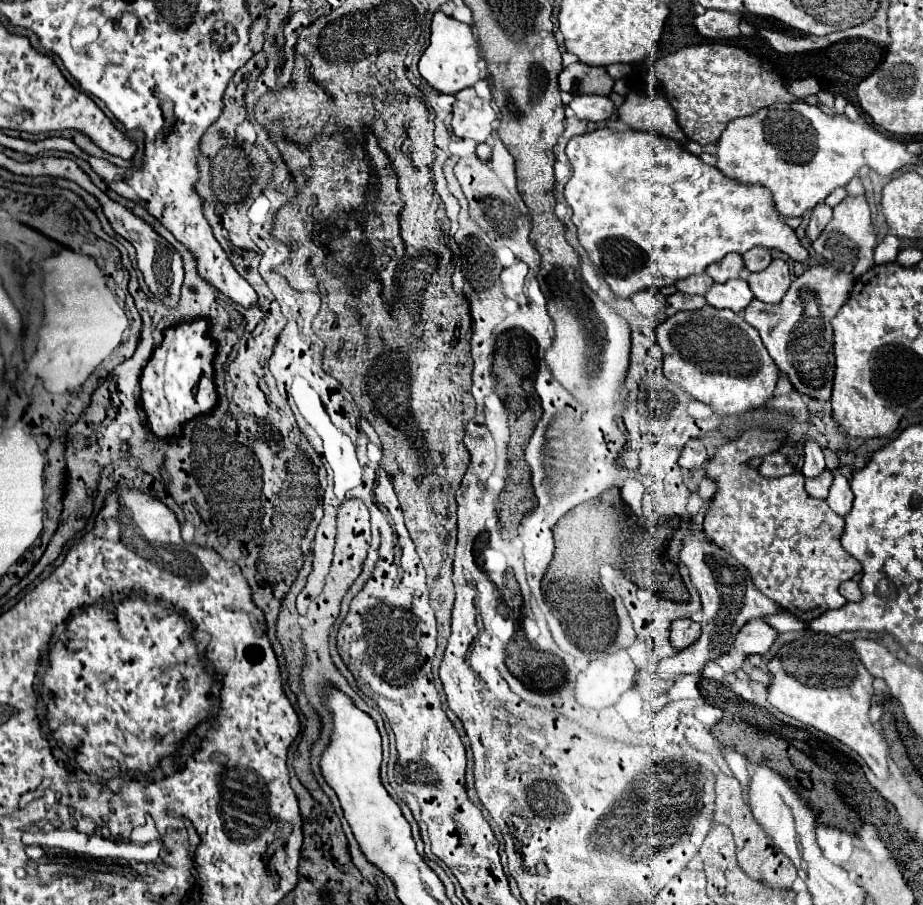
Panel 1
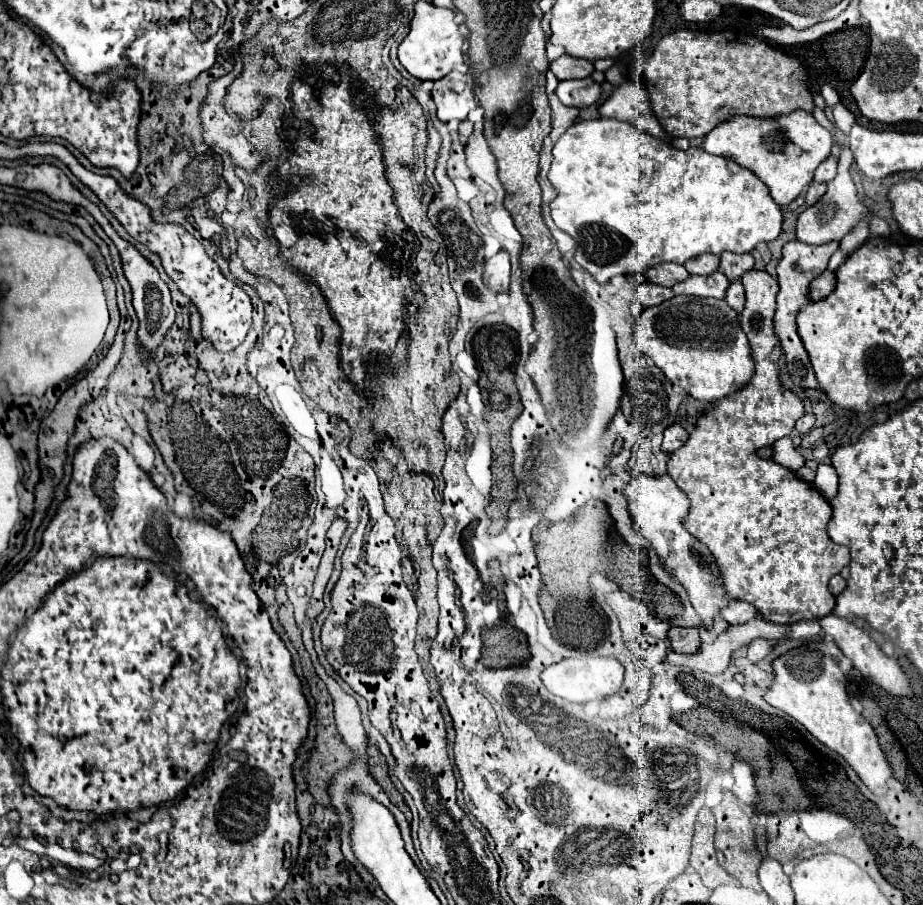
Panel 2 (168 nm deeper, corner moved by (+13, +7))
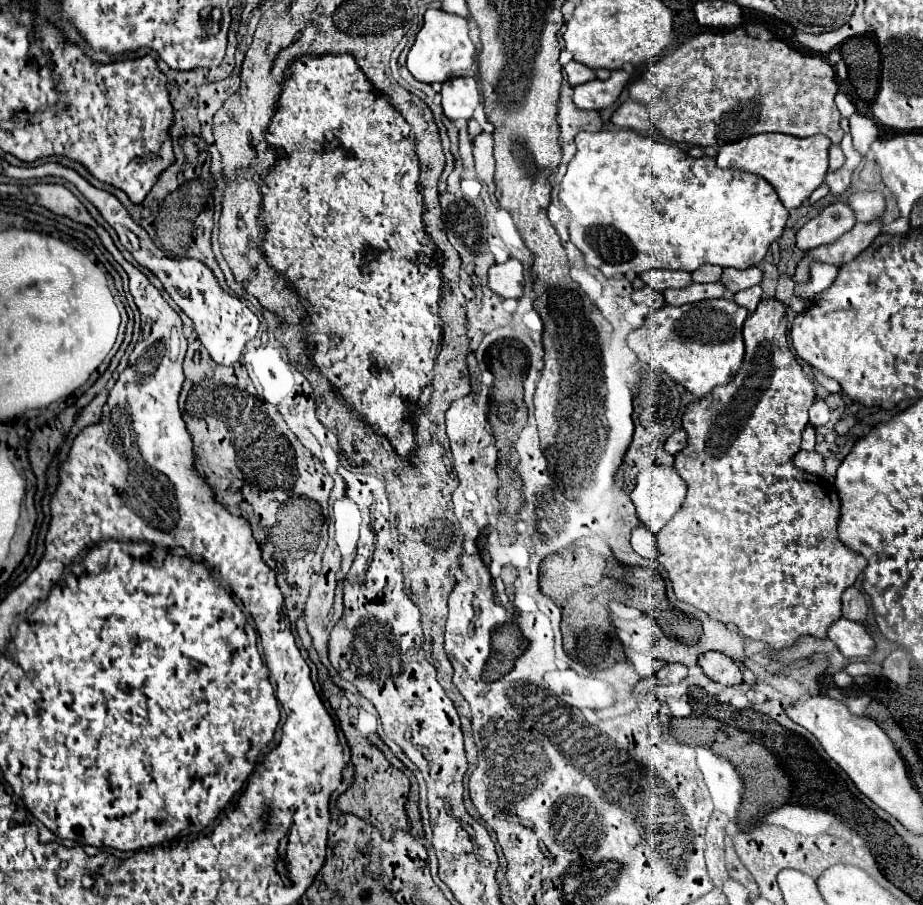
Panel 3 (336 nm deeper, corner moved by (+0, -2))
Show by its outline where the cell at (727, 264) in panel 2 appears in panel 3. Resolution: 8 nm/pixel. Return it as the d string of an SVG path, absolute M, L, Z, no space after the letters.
M748 267L748 269L724 269L720 283L730 291L738 293L742 289L748 289L752 285L758 285L762 281L762 271L758 267Z

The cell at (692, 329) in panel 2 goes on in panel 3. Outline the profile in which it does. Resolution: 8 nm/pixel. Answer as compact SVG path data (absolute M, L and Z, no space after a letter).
M712 299L682 307L666 305L648 315L644 325L628 335L630 349L640 361L660 367L694 397L706 397L714 387L726 385L744 363L742 325L748 311L730 299Z

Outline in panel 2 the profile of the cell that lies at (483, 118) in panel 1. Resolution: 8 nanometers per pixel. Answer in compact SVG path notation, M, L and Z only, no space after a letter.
M457 70L433 82L431 98L437 106L437 118L441 122L449 122L451 118L465 120L467 114L477 108L471 76Z

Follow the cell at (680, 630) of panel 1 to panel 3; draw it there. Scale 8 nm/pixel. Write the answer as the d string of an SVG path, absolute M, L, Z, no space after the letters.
M708 651L698 657L698 665L716 683L722 683L722 685L742 683L742 673L740 673L738 665L730 657L726 657L724 653Z

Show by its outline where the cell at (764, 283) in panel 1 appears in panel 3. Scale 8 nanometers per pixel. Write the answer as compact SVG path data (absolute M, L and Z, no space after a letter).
M778 299L760 301L758 309L744 323L746 359L744 359L742 369L736 373L736 377L728 385L716 387L708 397L704 397L696 403L690 403L686 407L686 413L682 417L682 427L688 433L688 447L684 451L676 453L674 467L676 467L678 475L686 481L688 495L686 495L686 501L684 501L684 509L680 513L676 513L676 517L672 517L672 521L668 521L668 525L656 535L658 537L658 551L660 551L658 563L666 569L668 579L672 581L674 593L680 601L692 603L694 607L702 609L704 613L708 613L710 617L714 617L722 623L734 623L736 627L740 627L742 635L746 635L748 639L764 641L774 649L790 647L800 635L826 637L828 627L842 617L842 593L844 593L844 589L854 585L856 577L866 567L866 559L860 553L844 547L842 541L838 539L836 527L838 527L838 519L840 519L840 497L836 493L836 487L828 479L806 473L806 471L794 467L794 463L792 463L792 457L800 451L800 439L802 439L802 433L808 425L808 411L814 403L816 393L814 393L812 381L802 373L802 367L798 365L794 355L790 353L788 339L786 339L786 321L788 321L786 319L786 305L782 301L778 301Z

